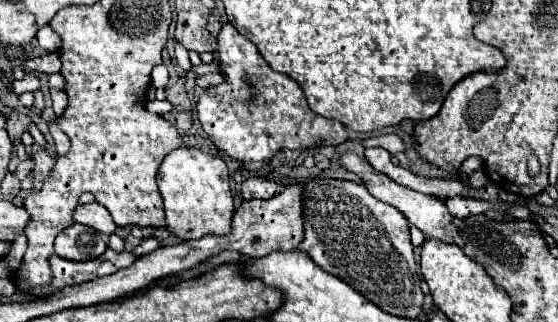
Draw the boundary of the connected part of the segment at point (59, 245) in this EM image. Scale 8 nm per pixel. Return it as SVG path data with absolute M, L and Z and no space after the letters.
M71 225L55 239L55 253L69 261L91 261L107 249L101 233L87 225Z

